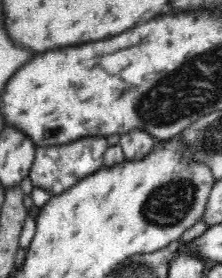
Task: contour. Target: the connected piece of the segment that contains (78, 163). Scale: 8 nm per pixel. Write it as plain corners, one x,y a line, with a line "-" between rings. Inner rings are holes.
82,137
64,145
44,145
37,147
35,158
29,171
33,187
41,187
49,191
52,196
64,193
74,187
78,181
88,177
94,171
103,167
103,157
109,145
106,137

